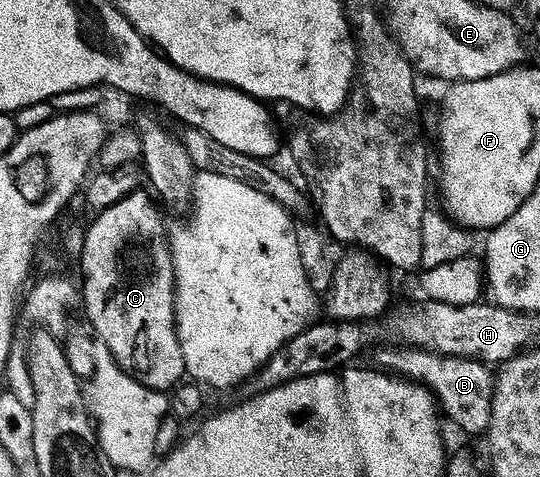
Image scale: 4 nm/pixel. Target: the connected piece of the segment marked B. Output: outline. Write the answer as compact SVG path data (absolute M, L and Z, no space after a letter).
M383 347L374 353L375 360L379 363L376 365L382 371L431 389L442 415L446 419L448 416L457 427L464 428L469 435L482 437L486 433L491 424L495 393L495 376L488 365L480 360L463 360L459 356L437 356L434 352L424 352L421 348Z

